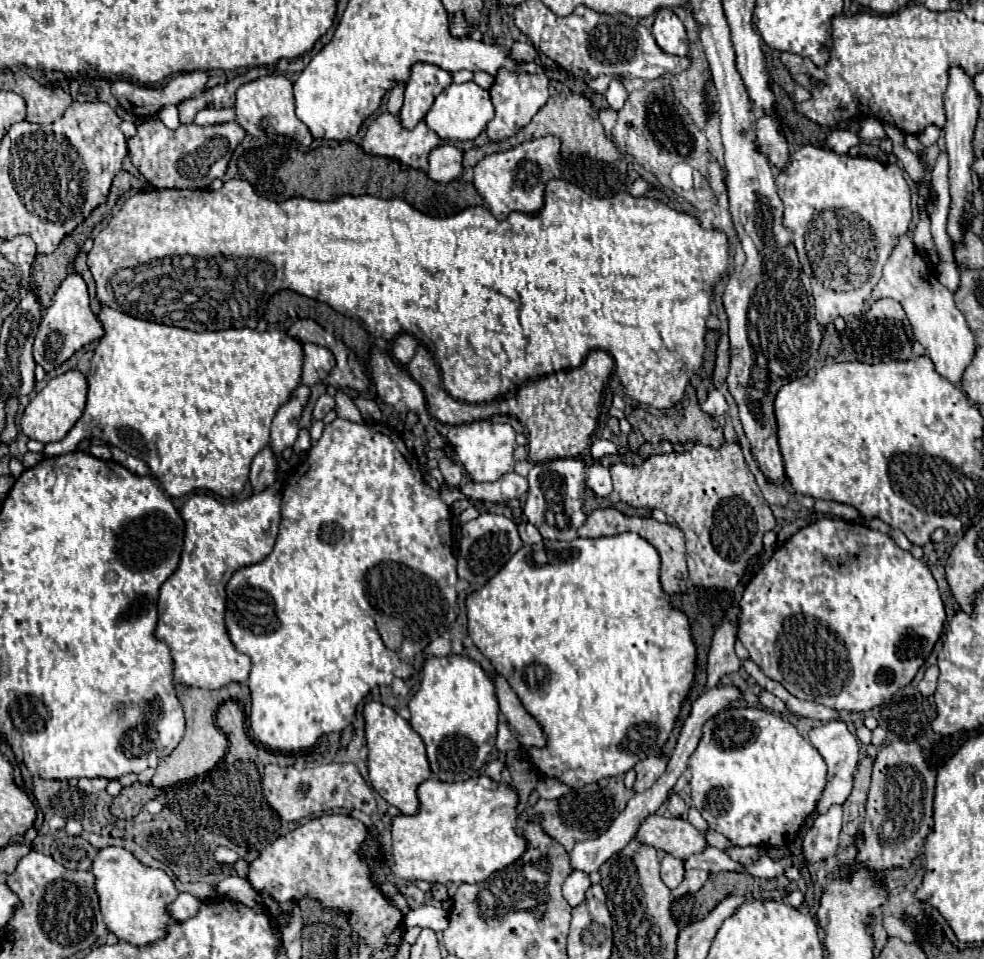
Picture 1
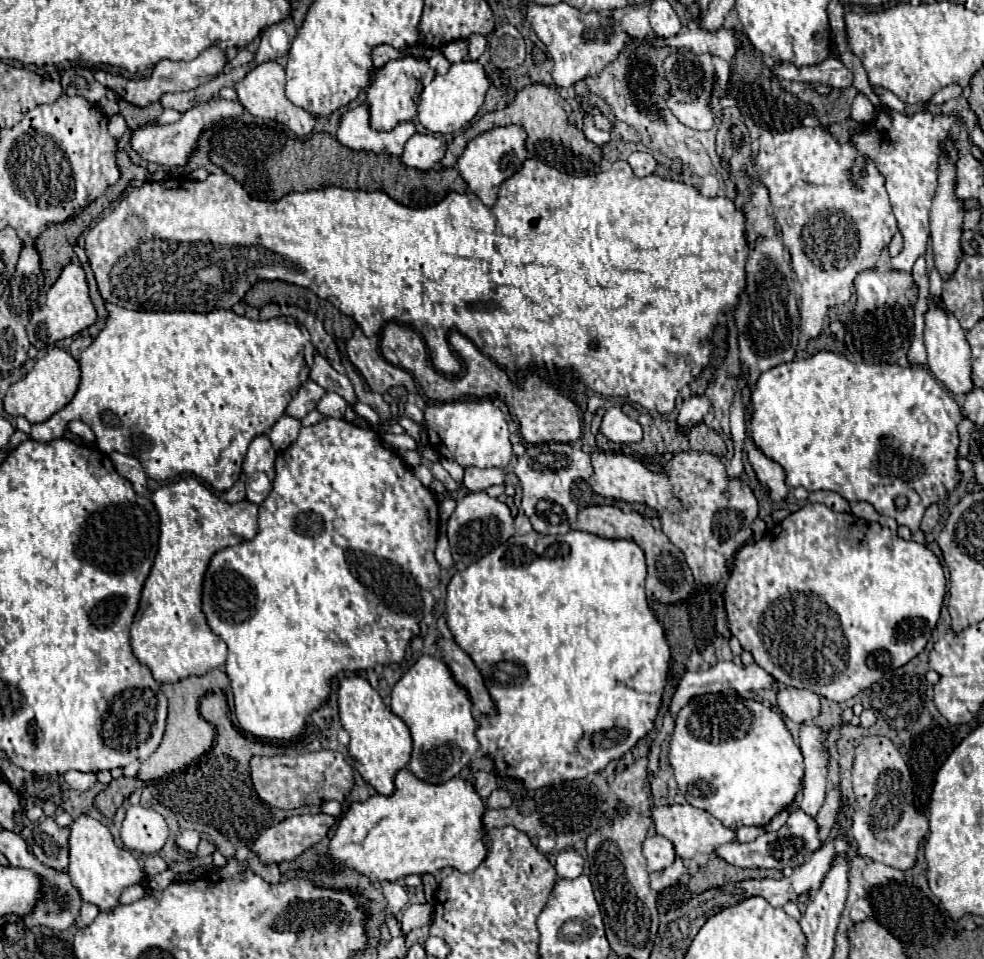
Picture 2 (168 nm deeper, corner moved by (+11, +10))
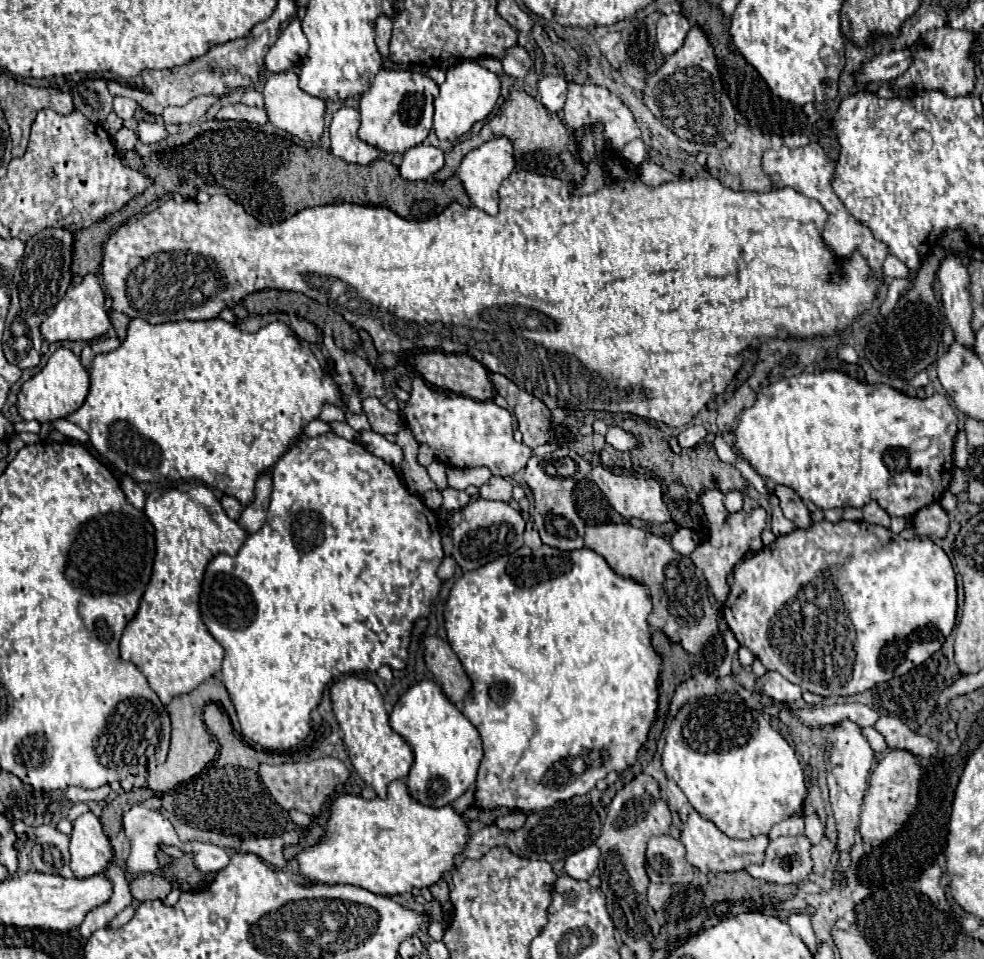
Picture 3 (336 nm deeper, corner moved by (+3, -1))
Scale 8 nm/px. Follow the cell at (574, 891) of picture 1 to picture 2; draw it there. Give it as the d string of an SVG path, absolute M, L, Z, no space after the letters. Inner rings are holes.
M563 850L557 856L557 864L555 864L557 876L559 878L577 878L583 872L583 858L577 850Z

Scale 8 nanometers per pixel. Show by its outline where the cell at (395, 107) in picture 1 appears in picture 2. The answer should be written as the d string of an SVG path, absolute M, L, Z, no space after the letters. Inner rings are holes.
M379 44L379 46L375 46L375 50L373 50L373 54L371 54L375 68L381 68L381 66L385 66L389 60L395 60L395 58L401 58L401 56L407 56L407 54L401 52L401 50L397 50L397 48L393 48L393 46L389 46L389 44Z

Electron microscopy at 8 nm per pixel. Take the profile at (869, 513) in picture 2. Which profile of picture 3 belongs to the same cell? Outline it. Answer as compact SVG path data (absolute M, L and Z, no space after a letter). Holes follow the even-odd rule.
M867 503L867 505L863 507L863 521L875 523L875 525L881 525L881 527L887 527L887 529L889 529L889 525L891 525L889 515L887 515L877 503Z

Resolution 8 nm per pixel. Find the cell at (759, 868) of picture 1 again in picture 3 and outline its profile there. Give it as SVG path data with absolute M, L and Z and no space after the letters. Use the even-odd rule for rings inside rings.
M805 835L779 837L769 843L765 861L761 865L749 865L745 871L751 877L773 883L799 883L813 871L811 843Z

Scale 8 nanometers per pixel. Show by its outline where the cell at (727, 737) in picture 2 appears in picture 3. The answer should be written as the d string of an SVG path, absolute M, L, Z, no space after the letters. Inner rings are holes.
M721 693L721 695L709 695L705 699L699 699L699 701L693 701L693 703L687 703L677 715L675 719L671 721L669 725L669 733L667 733L667 743L665 743L665 751L663 751L663 771L669 779L673 779L681 791L687 795L689 803L693 805L693 809L701 815L705 815L707 819L711 819L727 837L731 839L751 839L751 837L757 837L757 835L767 835L773 825L777 825L779 821L785 821L789 817L793 817L795 813L799 813L803 809L803 801L807 797L807 787L805 787L805 773L803 773L803 767L801 763L797 761L797 755L795 755L795 749L781 737L779 731L775 731L771 727L771 721L761 713L761 711L755 711L755 709L747 709L745 701L739 697L739 695L733 695L733 693Z

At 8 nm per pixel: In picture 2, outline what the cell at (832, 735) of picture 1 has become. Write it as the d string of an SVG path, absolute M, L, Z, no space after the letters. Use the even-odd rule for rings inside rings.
M801 726L799 732L801 752L805 756L805 782L803 782L803 800L799 808L815 816L825 802L825 776L827 776L827 750L821 738L821 728L817 726Z

